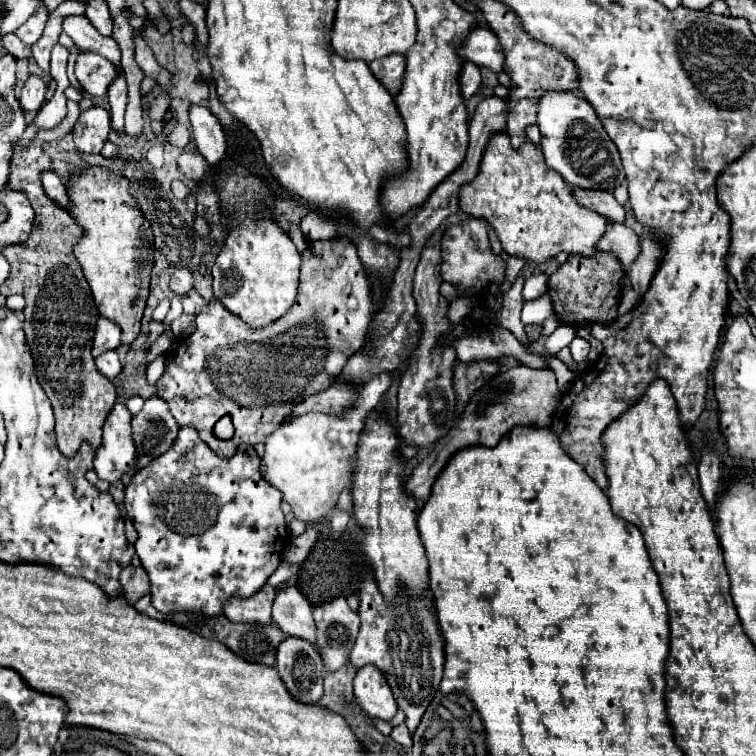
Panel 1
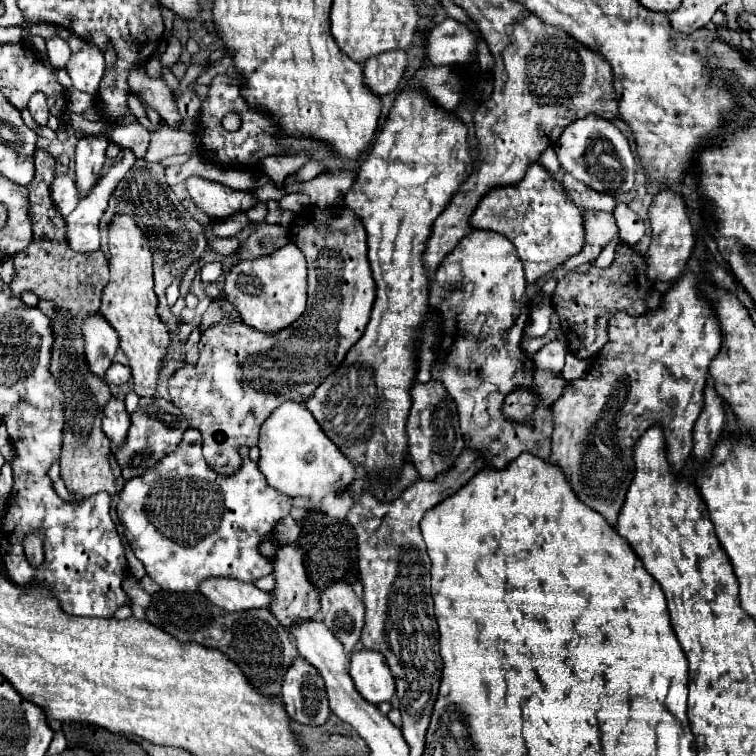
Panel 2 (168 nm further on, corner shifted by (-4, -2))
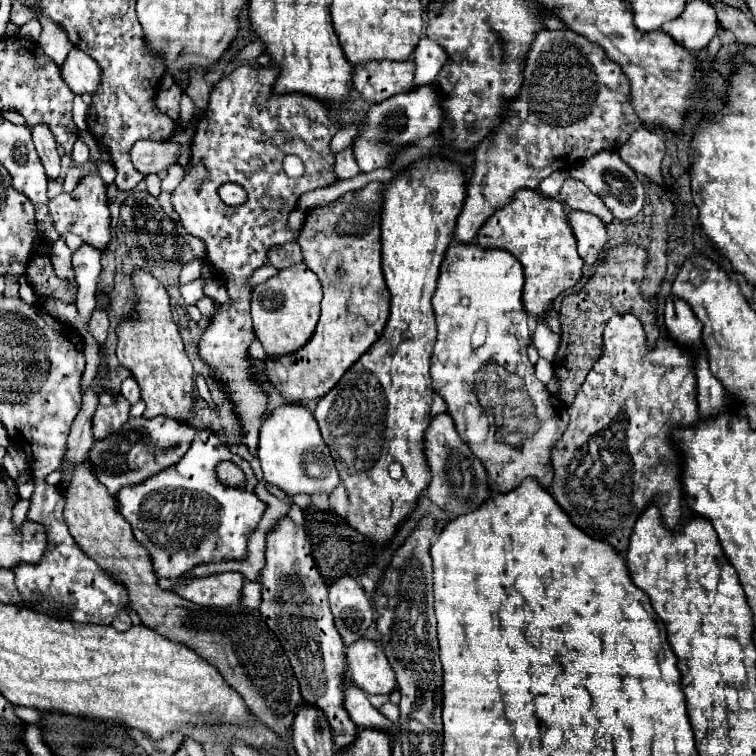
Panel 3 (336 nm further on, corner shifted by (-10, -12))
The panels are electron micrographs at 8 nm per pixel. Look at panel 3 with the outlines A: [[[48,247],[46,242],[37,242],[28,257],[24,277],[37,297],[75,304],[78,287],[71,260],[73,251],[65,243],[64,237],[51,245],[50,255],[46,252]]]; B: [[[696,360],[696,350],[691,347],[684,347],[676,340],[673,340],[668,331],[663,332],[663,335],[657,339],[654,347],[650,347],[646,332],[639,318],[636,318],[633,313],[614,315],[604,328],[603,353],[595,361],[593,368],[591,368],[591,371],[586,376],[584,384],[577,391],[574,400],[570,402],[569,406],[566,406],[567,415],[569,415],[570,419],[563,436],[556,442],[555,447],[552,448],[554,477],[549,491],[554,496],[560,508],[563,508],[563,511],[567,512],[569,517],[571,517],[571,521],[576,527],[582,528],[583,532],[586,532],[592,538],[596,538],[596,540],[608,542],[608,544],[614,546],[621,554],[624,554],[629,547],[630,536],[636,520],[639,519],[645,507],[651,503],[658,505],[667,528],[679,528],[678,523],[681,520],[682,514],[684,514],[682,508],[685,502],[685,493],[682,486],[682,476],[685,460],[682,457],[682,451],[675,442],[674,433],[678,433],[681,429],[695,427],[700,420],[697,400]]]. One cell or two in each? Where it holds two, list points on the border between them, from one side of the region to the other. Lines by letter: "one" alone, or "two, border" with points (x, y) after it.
A: two, border (50, 254), (50, 261), (55, 271), (60, 276), (74, 282)
B: one

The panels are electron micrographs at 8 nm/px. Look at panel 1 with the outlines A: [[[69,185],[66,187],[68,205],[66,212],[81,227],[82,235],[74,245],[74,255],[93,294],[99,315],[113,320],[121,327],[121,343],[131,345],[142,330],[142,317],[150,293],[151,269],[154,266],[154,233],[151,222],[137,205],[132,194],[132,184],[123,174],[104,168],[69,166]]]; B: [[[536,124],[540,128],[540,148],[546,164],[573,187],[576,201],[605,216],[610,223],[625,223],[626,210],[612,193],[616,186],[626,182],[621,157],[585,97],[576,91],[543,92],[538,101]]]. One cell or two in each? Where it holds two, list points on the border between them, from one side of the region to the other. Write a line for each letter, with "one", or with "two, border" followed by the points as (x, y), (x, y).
A: one
B: two, border (573, 188), (607, 189), (611, 192)

